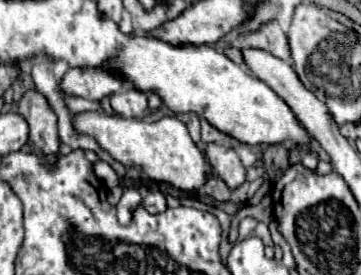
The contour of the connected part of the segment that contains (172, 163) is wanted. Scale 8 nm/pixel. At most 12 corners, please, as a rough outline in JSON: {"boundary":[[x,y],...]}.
{"boundary":[[78,113],[124,167],[196,193],[212,177],[176,117]]}

